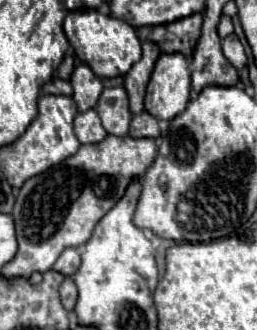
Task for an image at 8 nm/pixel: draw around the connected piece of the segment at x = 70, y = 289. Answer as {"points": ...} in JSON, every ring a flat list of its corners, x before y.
{"points":[[68,277,62,285,60,285,60,299,62,299,62,305,72,311,74,305,76,305,76,297,78,297,78,291,76,291,76,285,74,281]]}

